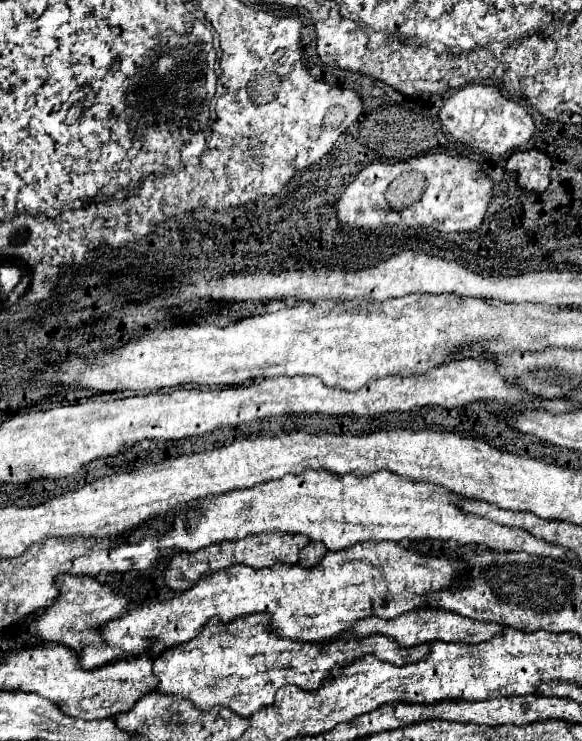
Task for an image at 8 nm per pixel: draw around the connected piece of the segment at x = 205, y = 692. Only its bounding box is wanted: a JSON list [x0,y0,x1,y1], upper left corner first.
[152,614,428,718]

